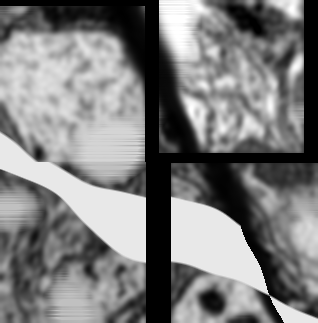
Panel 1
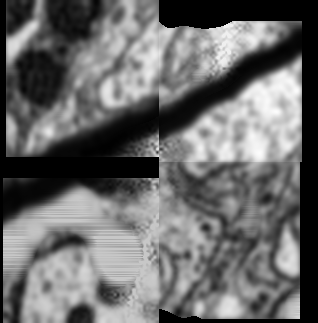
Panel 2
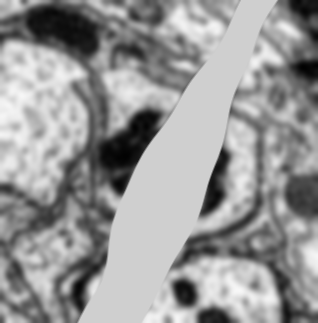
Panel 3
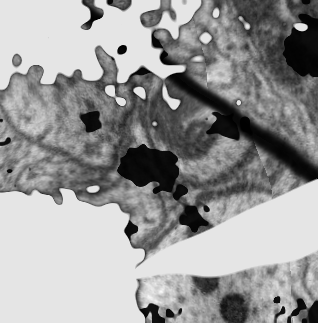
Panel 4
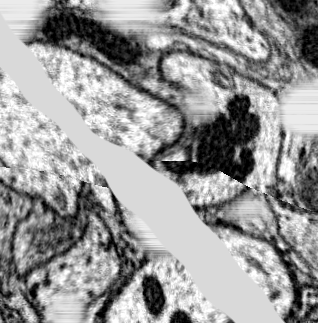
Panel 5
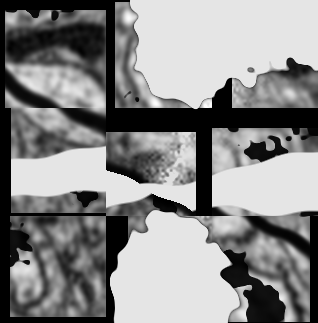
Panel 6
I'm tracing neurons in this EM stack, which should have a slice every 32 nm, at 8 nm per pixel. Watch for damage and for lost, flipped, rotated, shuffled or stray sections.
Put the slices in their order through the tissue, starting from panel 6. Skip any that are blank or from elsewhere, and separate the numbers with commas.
6, 5, 2, 4, 3, 1

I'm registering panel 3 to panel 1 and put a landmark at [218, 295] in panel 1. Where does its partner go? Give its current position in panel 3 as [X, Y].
[189, 287]

